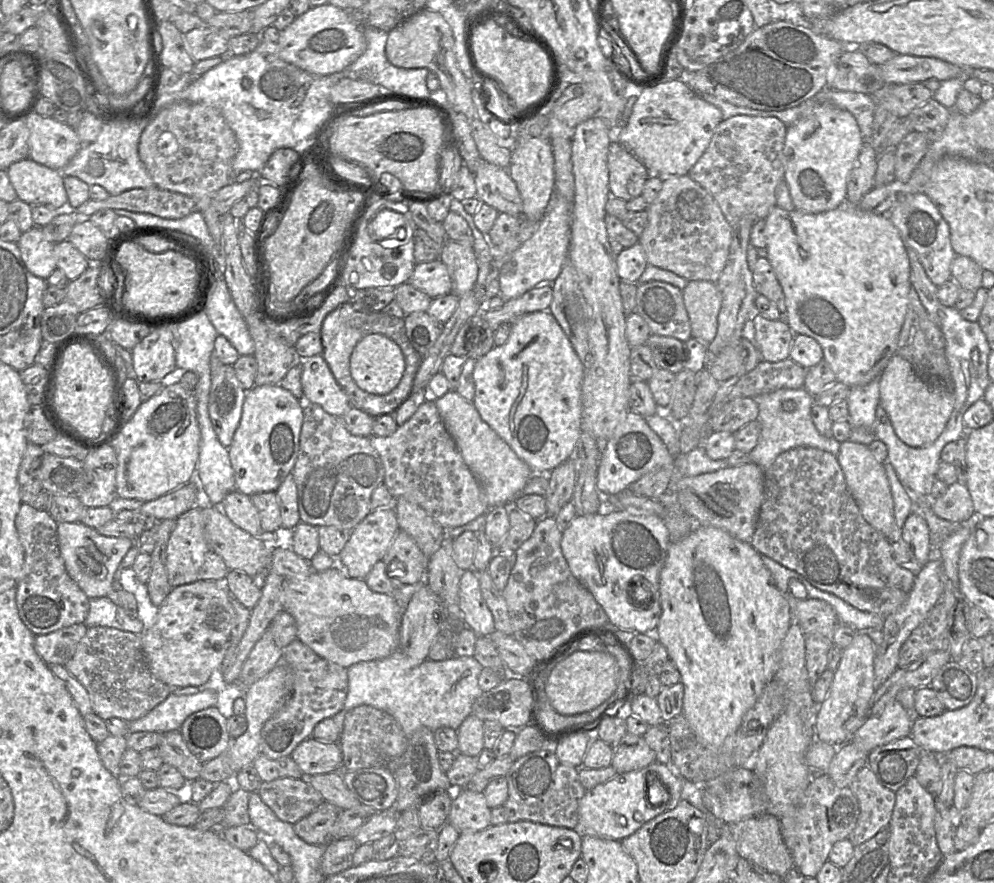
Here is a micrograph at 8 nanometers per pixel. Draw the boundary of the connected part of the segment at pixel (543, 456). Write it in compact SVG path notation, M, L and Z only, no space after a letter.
M549 310L525 314L510 324L507 341L476 359L473 404L534 474L548 474L573 458L576 451L584 365Z

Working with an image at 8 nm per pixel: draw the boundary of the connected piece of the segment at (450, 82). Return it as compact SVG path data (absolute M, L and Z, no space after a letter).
M422 9L405 19L388 33L386 57L399 68L426 68L437 75L449 107L463 113L469 120L476 118L476 109L471 97L472 82L459 69L454 53L455 39L449 24L438 12Z

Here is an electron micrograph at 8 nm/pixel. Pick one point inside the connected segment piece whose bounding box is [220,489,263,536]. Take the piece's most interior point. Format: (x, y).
(238, 507)

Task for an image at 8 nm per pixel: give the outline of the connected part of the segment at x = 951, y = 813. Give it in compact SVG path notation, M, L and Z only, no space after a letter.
M935 796L934 822L937 844L943 857L957 851L954 838L961 824L961 812L954 805L947 807Z

